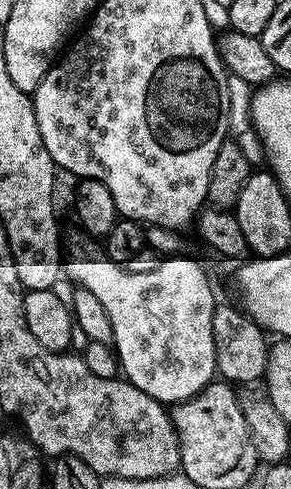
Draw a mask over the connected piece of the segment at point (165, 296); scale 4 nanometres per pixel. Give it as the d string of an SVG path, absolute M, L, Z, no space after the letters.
M82 232L66 234L65 237L65 273L69 278L72 277L78 288L89 291L96 299L101 299L101 307L105 307L105 315L109 315L109 323L113 323L113 348L115 354L119 357L119 368L122 376L131 382L133 387L137 387L141 391L145 391L145 395L149 395L153 399L163 402L168 407L179 405L182 401L188 401L197 396L197 394L210 385L217 377L217 351L213 343L213 311L217 304L215 293L211 290L211 281L207 278L207 273L194 261L194 256L176 256L163 259L157 271L149 274L134 274L124 268L122 265L113 263L107 258L107 250L96 238Z

